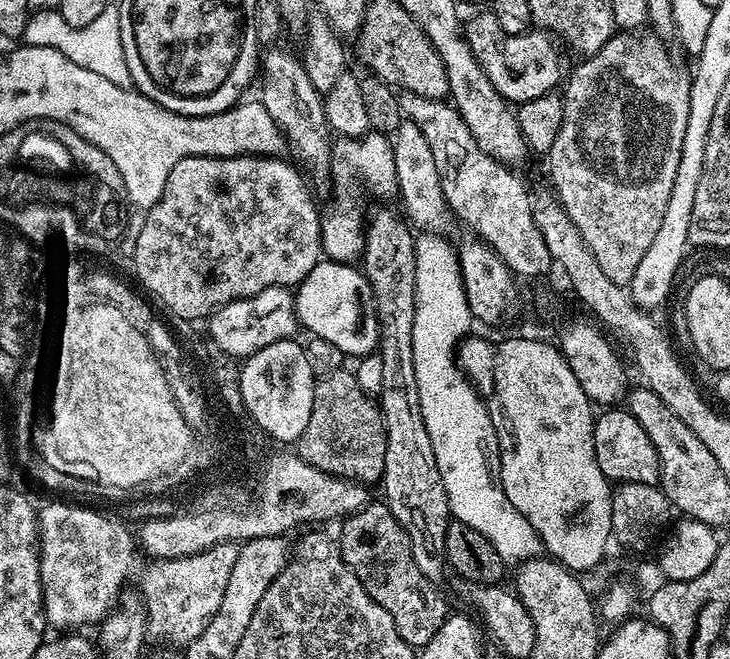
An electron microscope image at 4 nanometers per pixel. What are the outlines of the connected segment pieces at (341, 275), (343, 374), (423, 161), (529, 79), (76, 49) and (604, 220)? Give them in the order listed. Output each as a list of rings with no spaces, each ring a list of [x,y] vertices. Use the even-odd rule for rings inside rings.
[[[327,258],[312,267],[307,277],[295,285],[294,309],[301,329],[304,328],[317,340],[338,346],[345,357],[359,358],[367,356],[377,347],[375,335],[363,336],[360,333],[360,311],[364,300],[360,295],[366,292],[366,281],[363,271],[352,269],[344,262],[335,262]]]
[[[341,370],[315,381],[306,430],[294,441],[294,452],[319,472],[361,486],[372,486],[384,474],[387,437],[379,403],[363,392],[351,371]]]
[[[401,119],[397,126],[394,139],[391,141],[396,167],[396,190],[398,200],[404,203],[402,212],[419,231],[424,234],[444,234],[454,224],[454,217],[448,210],[448,203],[442,194],[442,178],[440,168],[434,166],[434,154],[430,154],[430,145],[422,130],[413,120]]]
[[[488,10],[478,13],[469,24],[467,21],[463,25],[462,31],[474,58],[478,60],[486,78],[490,80],[494,90],[498,90],[498,94],[503,100],[519,106],[530,102],[530,98],[538,98],[542,94],[553,91],[557,87],[555,84],[561,83],[560,52],[556,49],[557,41],[550,38],[549,33],[543,30],[529,30],[522,34],[506,34],[506,30],[502,30],[502,26],[498,26],[498,18],[494,18],[491,11]]]
[[[110,2],[90,22],[90,26],[75,28],[66,22],[58,10],[40,10],[29,19],[26,30],[22,37],[25,45],[33,44],[43,48],[53,48],[66,58],[78,62],[78,66],[86,66],[86,70],[94,70],[94,74],[102,74],[102,78],[110,78],[117,82],[130,81],[130,70],[126,66],[126,58],[122,50],[122,38],[120,37],[120,24],[122,21],[122,12],[119,7],[115,8],[115,3]]]
[[[614,34],[597,52],[587,58],[581,59],[580,65],[572,72],[572,77],[567,80],[562,88],[564,98],[564,113],[562,114],[562,130],[558,130],[558,138],[554,138],[554,146],[546,153],[548,160],[548,176],[556,187],[554,193],[565,214],[578,226],[578,234],[586,242],[586,246],[598,258],[598,266],[602,266],[602,274],[610,278],[615,284],[628,286],[634,278],[634,272],[638,269],[638,262],[646,255],[654,234],[662,225],[663,215],[666,212],[667,202],[670,200],[671,190],[674,187],[674,178],[678,174],[679,159],[682,158],[682,144],[686,135],[687,119],[690,118],[691,110],[691,86],[692,82],[689,73],[684,73],[678,65],[672,61],[668,53],[669,46],[663,39],[655,34],[638,36],[642,34]]]

